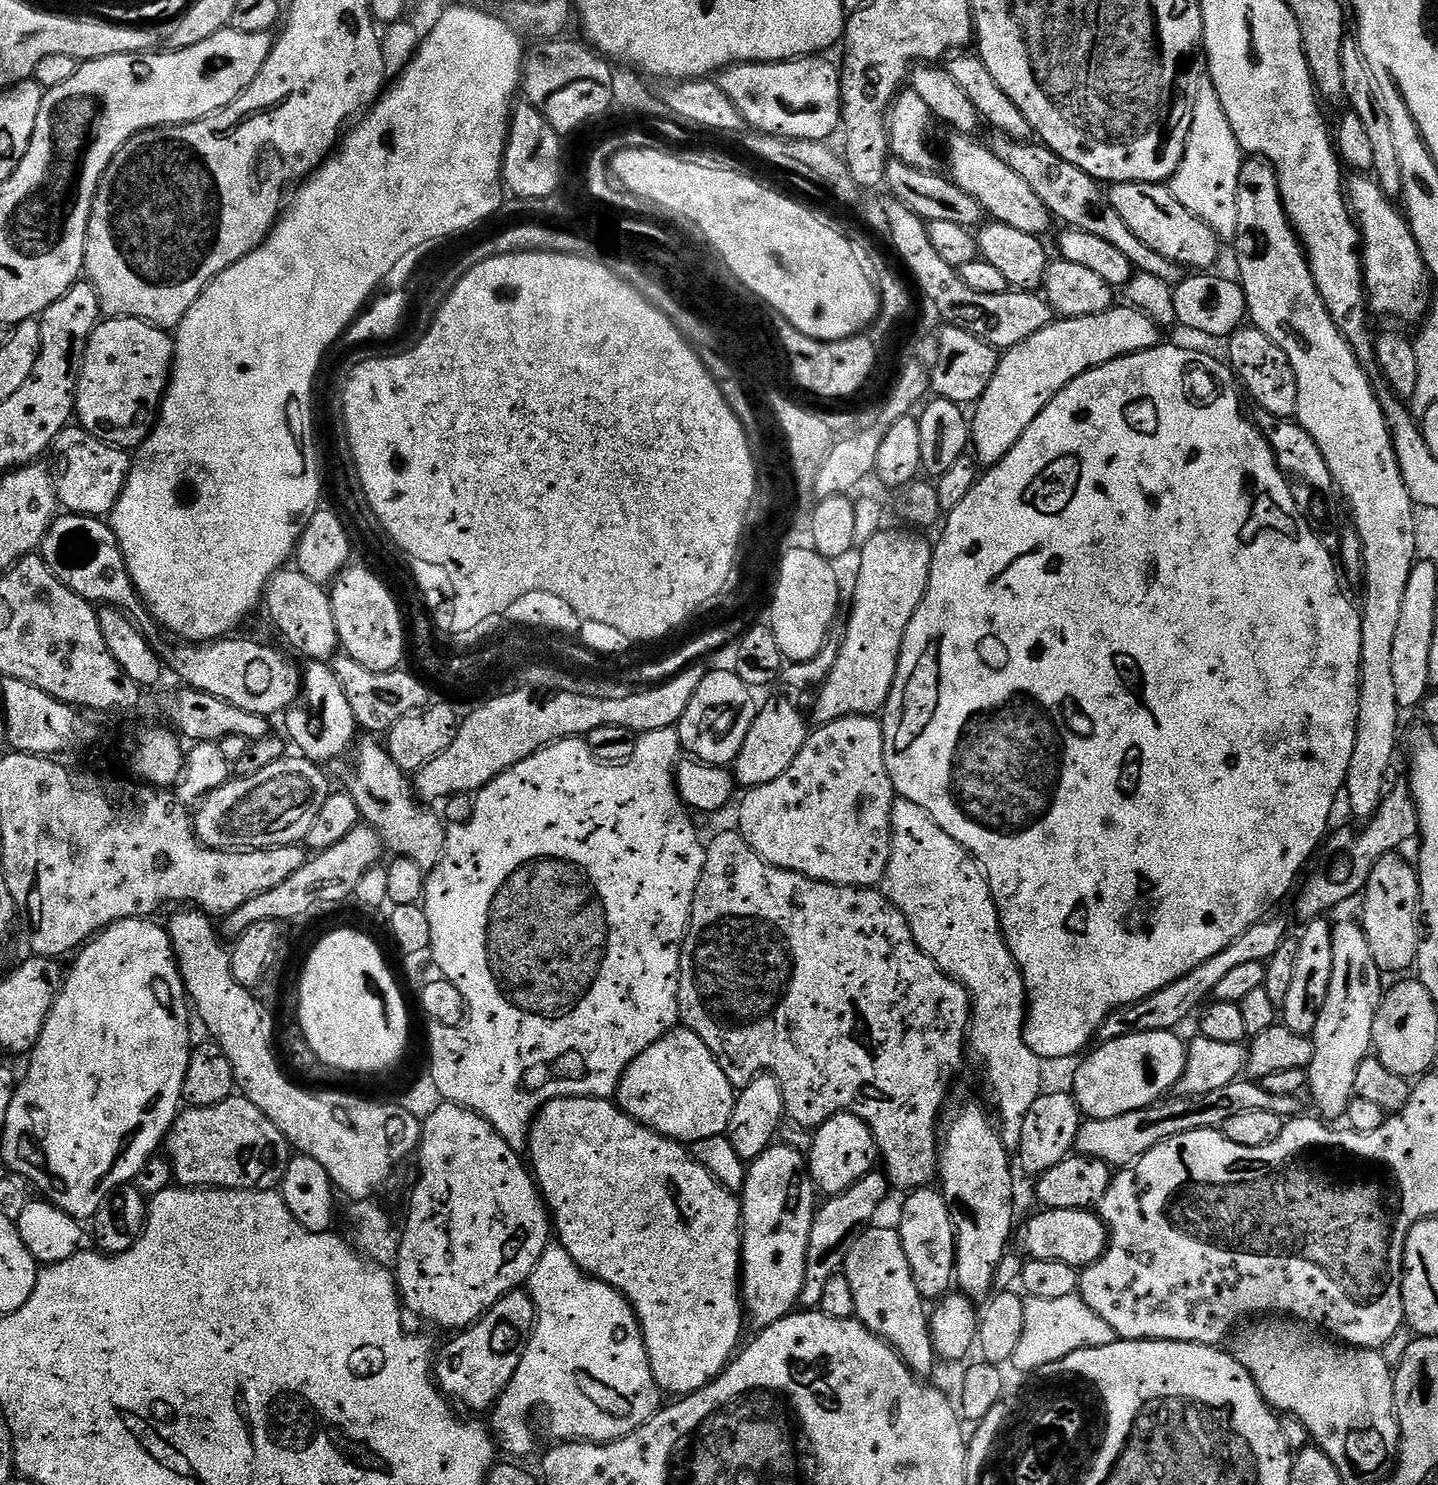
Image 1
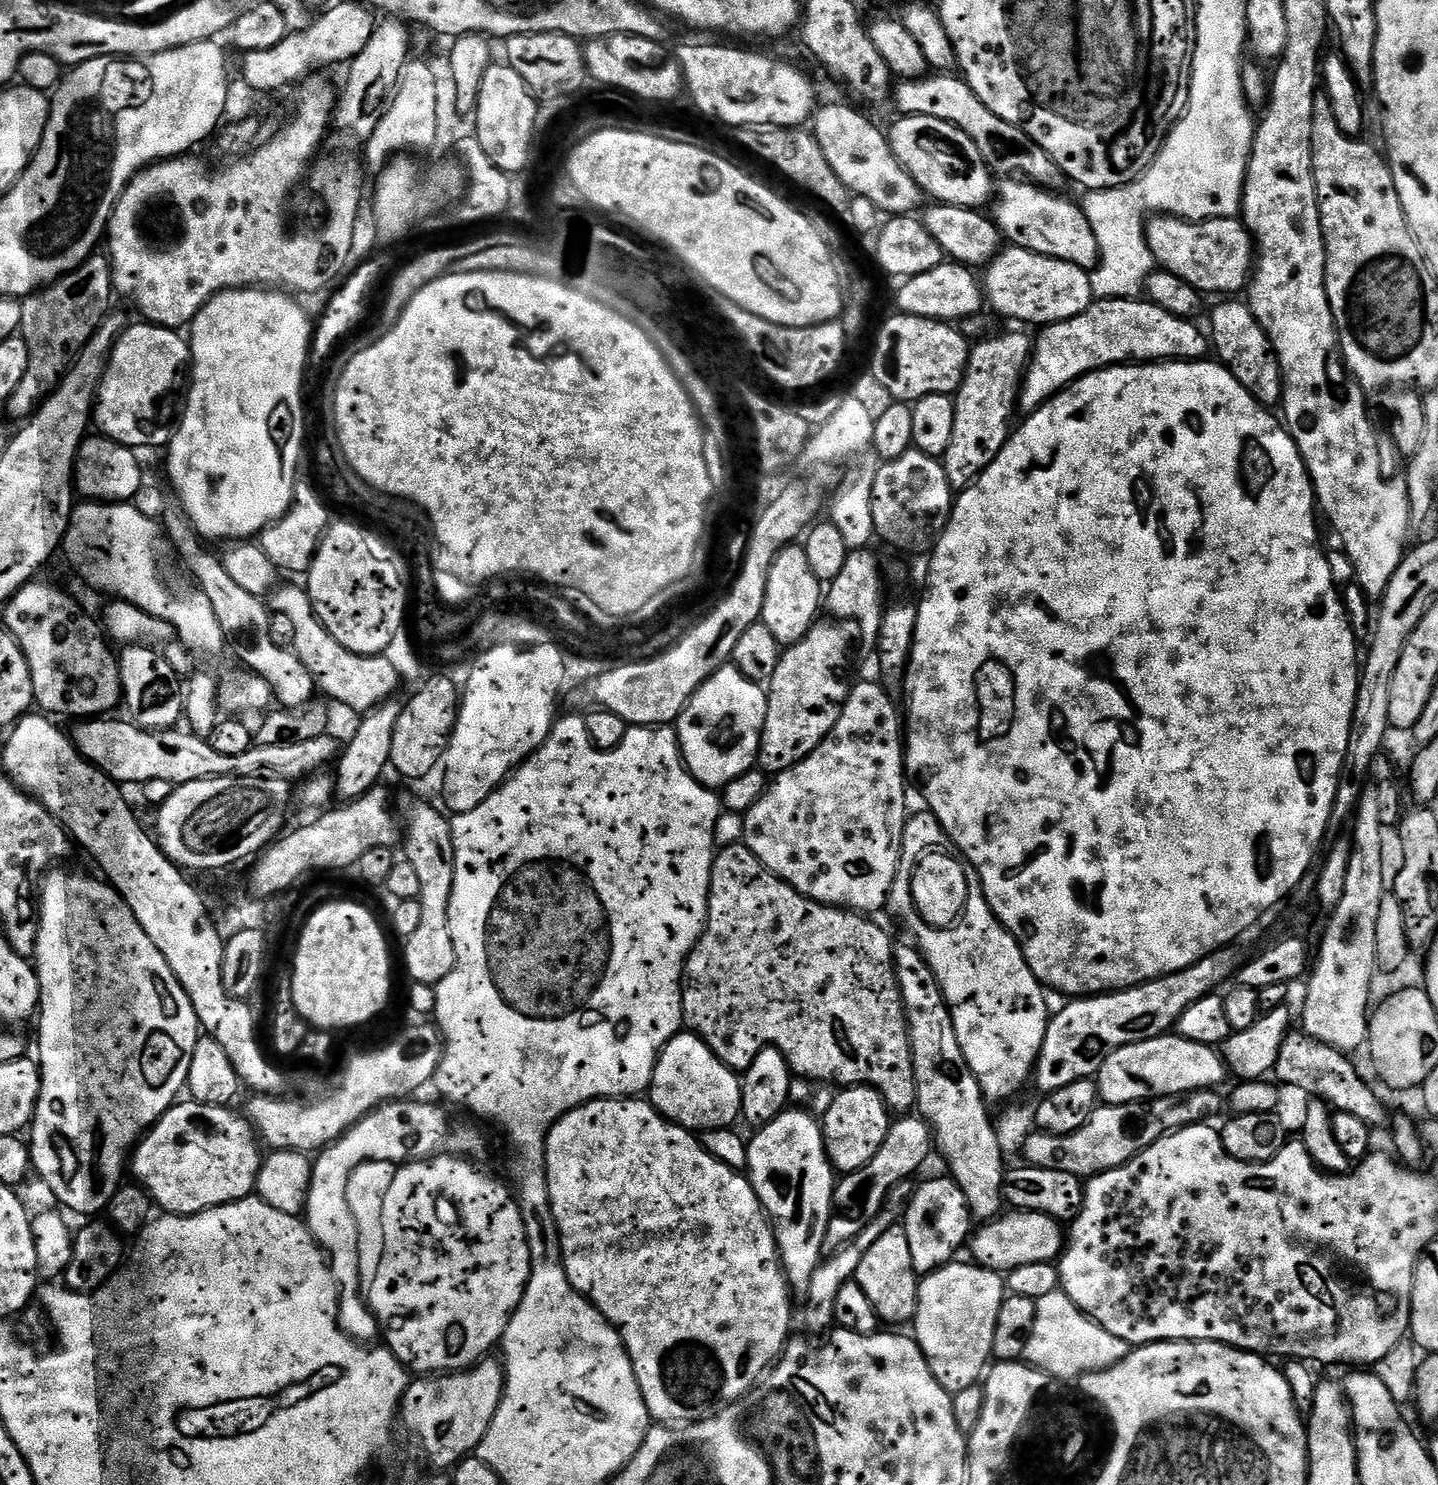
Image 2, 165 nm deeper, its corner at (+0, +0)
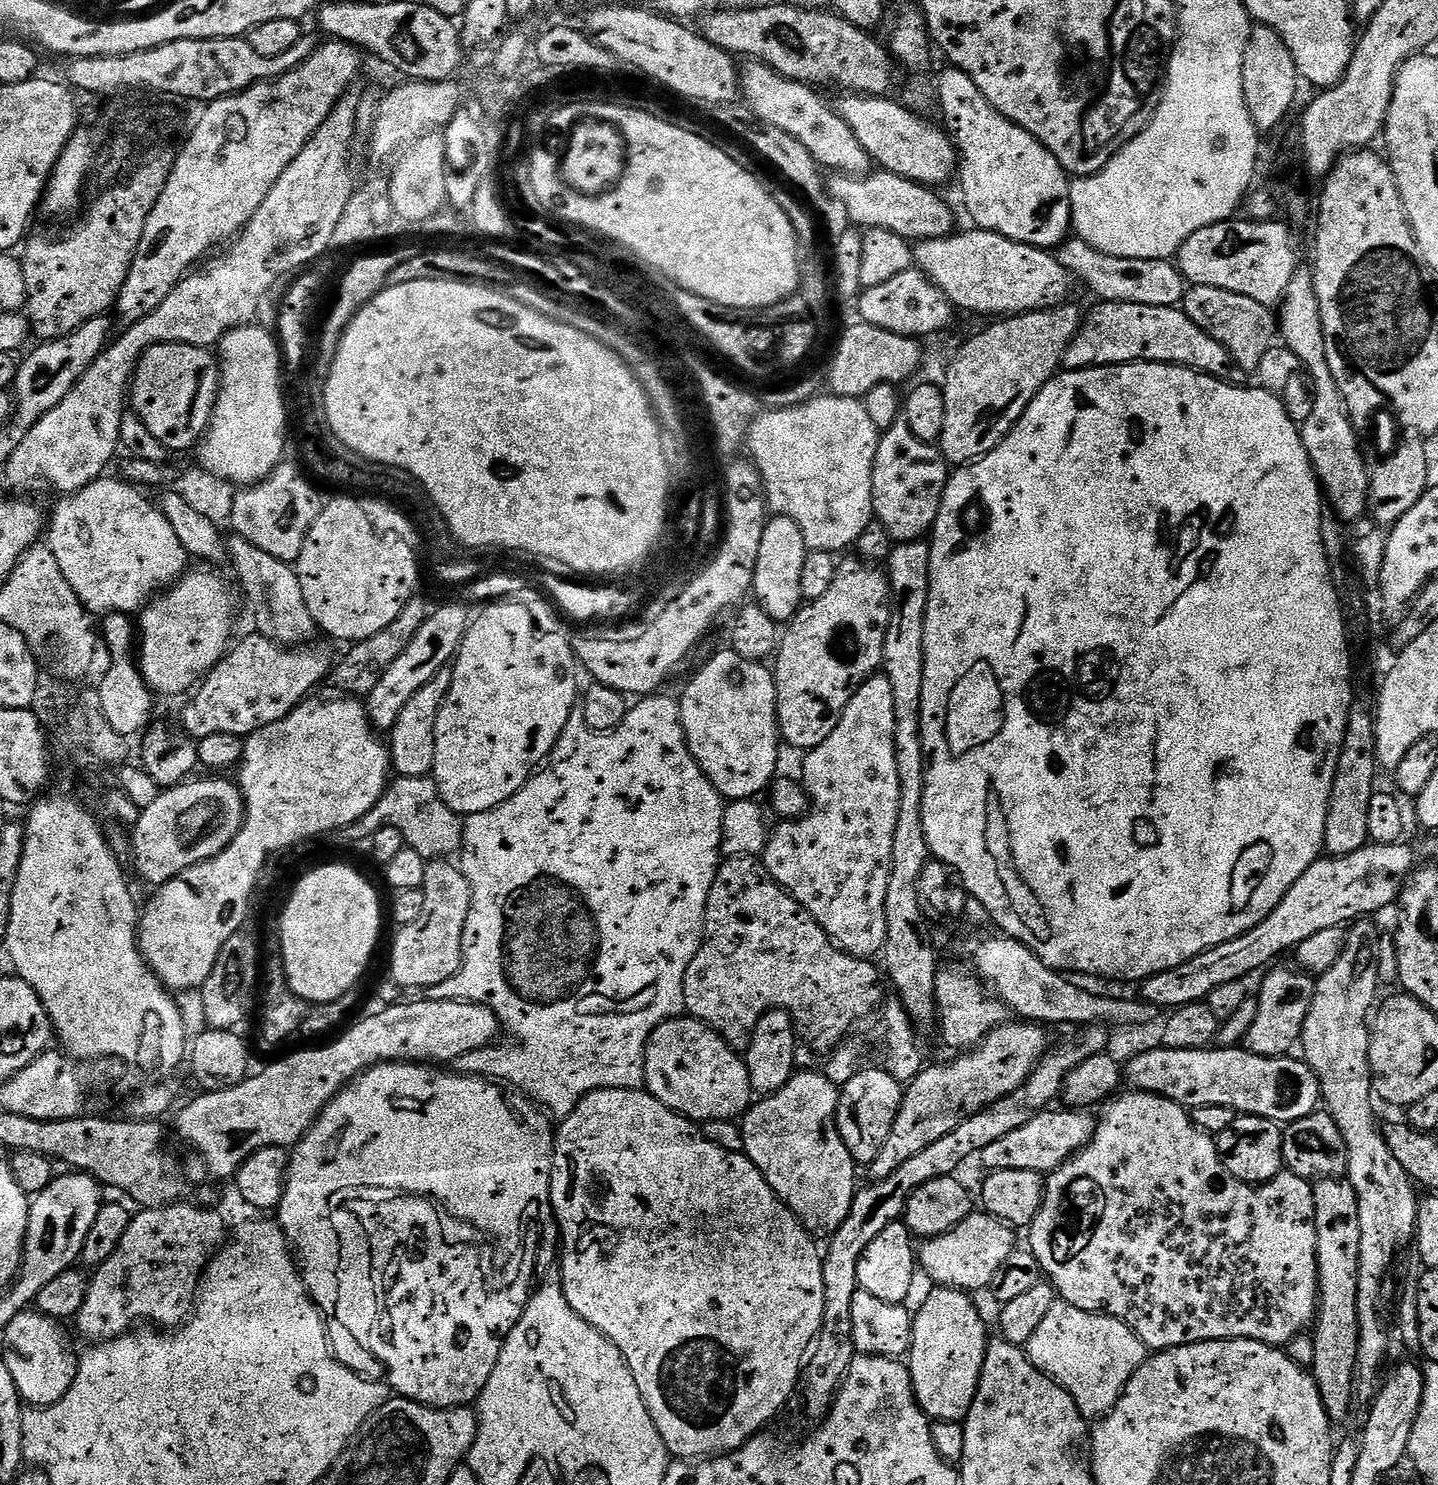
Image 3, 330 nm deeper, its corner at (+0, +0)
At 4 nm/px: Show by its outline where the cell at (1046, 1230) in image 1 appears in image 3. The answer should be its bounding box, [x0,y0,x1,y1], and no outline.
[918,1210,1017,1294]

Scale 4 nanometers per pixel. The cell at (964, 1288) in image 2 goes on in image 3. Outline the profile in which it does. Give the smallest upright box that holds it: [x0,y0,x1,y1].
[906,1286,990,1422]

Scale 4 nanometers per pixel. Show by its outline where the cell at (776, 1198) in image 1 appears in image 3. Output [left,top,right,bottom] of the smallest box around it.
[742,1071,858,1234]

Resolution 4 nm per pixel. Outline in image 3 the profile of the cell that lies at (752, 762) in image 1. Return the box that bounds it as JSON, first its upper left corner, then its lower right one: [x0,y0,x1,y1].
[774,558,892,748]

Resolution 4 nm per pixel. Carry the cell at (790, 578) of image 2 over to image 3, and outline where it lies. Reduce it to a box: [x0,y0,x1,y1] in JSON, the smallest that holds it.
[754,515,809,622]

